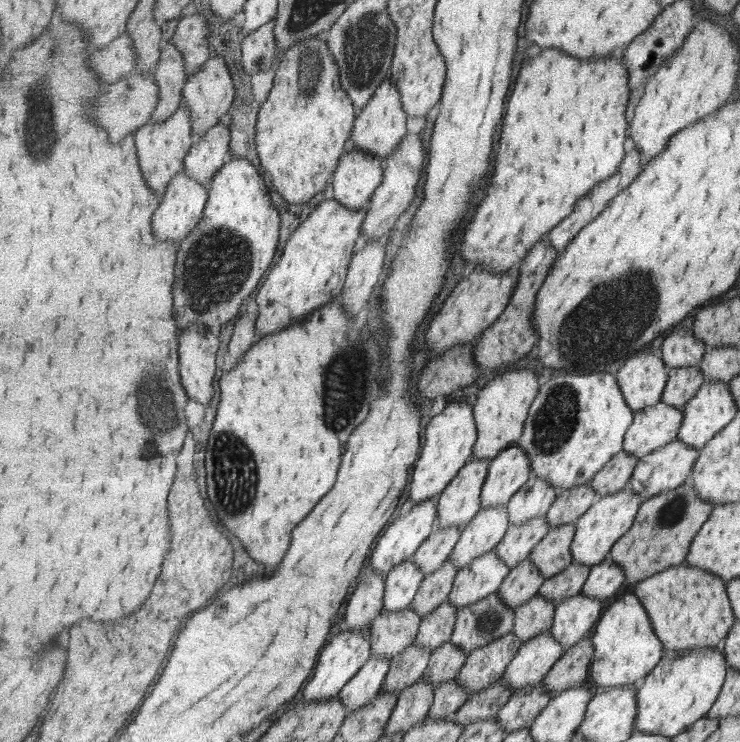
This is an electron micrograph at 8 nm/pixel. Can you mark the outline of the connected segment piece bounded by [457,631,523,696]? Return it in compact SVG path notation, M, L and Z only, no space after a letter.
M512 631L505 637L499 638L499 641L471 652L457 679L459 685L467 689L470 696L472 692L491 687L504 677L521 647L523 647L521 639Z

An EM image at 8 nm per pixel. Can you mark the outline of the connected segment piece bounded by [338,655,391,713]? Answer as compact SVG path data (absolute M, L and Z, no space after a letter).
M372 655L363 669L343 688L338 696L349 713L367 706L383 689L391 671L391 660Z

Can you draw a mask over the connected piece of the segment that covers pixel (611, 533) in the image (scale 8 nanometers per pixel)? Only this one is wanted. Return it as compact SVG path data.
M629 488L599 497L596 503L575 523L576 535L572 542L574 560L591 567L602 564L611 555L619 539L623 538L634 525L634 520L643 504L642 499L639 493Z

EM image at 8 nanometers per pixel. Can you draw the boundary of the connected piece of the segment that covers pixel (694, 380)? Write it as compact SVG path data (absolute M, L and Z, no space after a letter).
M698 367L671 368L662 400L671 406L675 406L675 409L682 410L686 402L690 401L698 392L702 386L702 381L703 376Z

